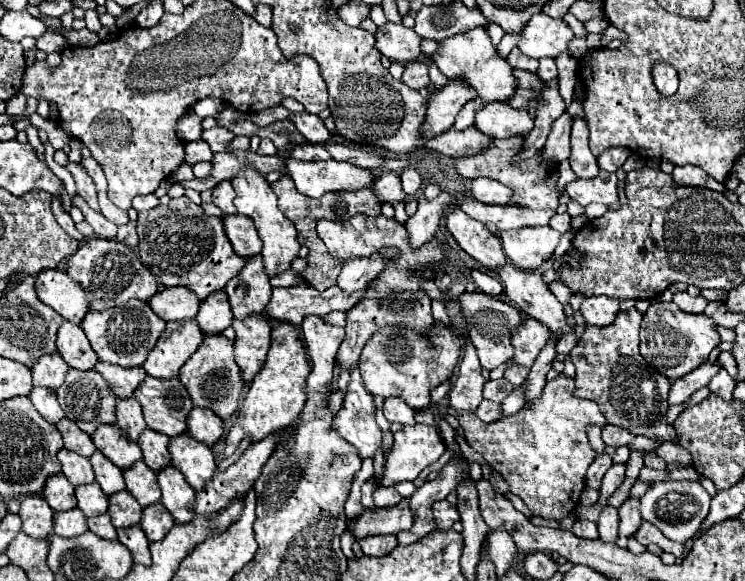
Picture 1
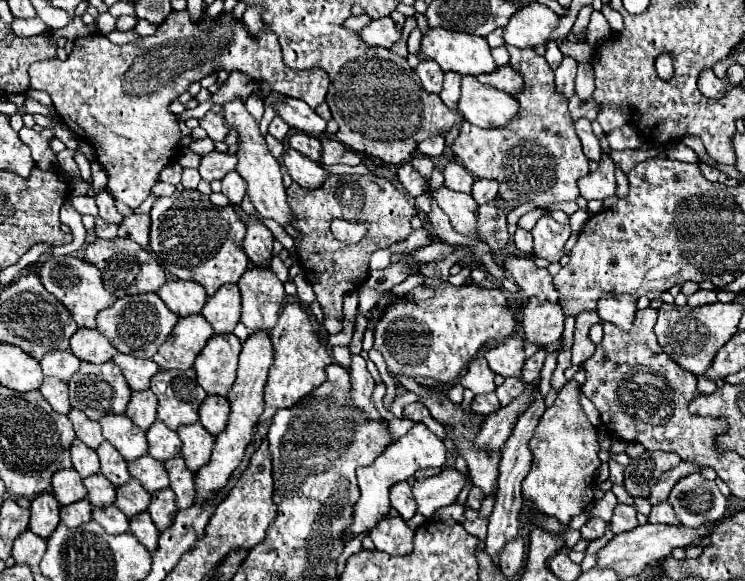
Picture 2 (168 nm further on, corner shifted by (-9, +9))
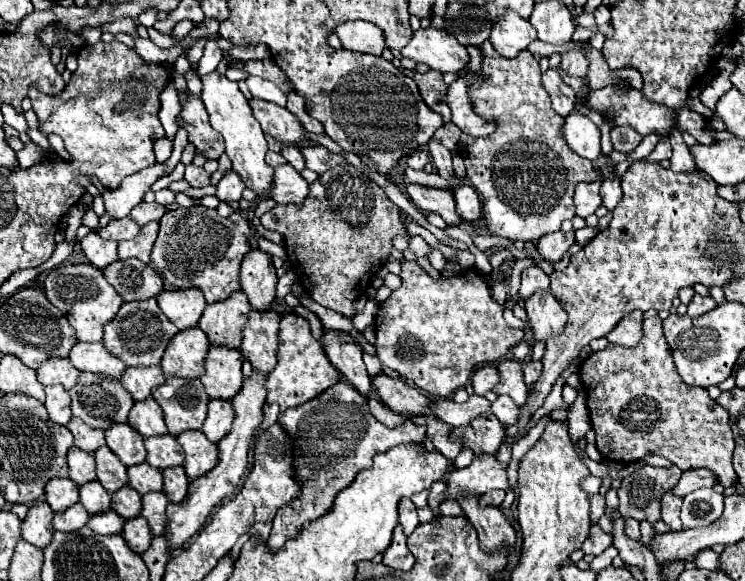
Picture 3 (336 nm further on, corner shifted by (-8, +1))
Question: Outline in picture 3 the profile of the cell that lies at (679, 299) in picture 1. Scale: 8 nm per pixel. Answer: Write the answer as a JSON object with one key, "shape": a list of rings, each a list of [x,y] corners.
{"shape":[[[695,294],[695,298],[693,298],[691,304],[687,306],[687,308],[689,308],[687,314],[689,314],[689,316],[701,316],[701,314],[713,310],[715,306],[717,306],[717,304],[715,304],[715,300],[713,300],[711,296],[699,296],[699,294]]]}

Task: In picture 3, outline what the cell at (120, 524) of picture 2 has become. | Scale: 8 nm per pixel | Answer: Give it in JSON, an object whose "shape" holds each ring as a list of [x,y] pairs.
{"shape":[[[107,510],[103,514],[95,514],[87,522],[87,526],[99,534],[121,534],[123,524],[125,524],[125,520],[119,514],[115,514],[113,510]]]}

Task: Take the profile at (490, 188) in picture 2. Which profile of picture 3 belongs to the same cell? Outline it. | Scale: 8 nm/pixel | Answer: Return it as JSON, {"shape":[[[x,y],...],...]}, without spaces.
{"shape":[[[461,184],[461,186],[453,192],[453,196],[455,196],[455,202],[457,202],[459,216],[461,216],[463,220],[475,222],[475,220],[481,218],[481,208],[483,208],[483,206],[481,206],[481,198],[477,196],[477,192],[475,192],[473,186]]]}

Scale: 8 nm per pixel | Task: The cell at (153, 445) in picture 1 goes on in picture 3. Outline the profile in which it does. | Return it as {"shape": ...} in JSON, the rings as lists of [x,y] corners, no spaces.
{"shape":[[[171,434],[147,438],[145,448],[147,448],[147,462],[159,470],[183,464],[183,448]]]}

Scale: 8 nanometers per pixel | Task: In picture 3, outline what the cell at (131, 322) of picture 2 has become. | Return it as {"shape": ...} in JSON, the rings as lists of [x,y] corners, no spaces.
{"shape":[[[151,298],[143,302],[125,302],[103,332],[103,346],[109,354],[117,356],[127,366],[153,366],[159,364],[167,342],[179,332],[179,328],[171,324],[171,320],[157,306],[157,300]]]}

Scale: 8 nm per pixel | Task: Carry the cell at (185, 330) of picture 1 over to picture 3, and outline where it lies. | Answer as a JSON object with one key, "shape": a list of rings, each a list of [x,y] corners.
{"shape":[[[199,326],[177,332],[167,344],[165,354],[161,358],[163,376],[201,378],[207,350],[209,350],[209,340]]]}

